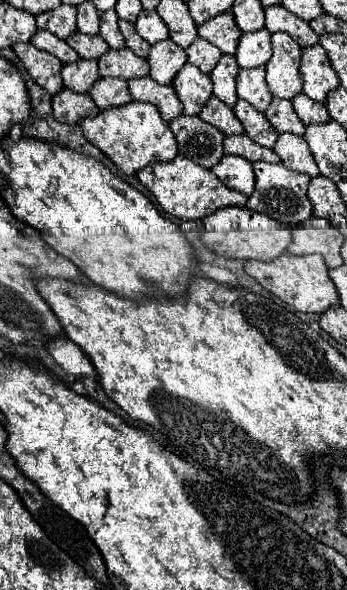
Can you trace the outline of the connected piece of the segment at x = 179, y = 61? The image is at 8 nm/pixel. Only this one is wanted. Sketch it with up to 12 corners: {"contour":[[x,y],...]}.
{"contour":[[173,40],[151,46],[149,76],[171,84],[187,62],[187,54]]}

